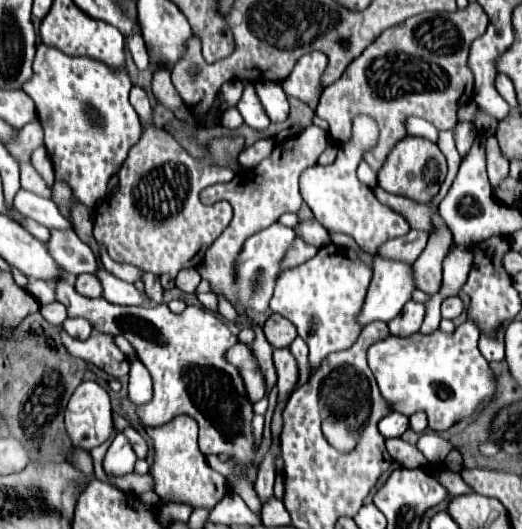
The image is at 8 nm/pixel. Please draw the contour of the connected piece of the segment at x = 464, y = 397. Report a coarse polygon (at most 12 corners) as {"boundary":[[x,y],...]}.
{"boundary":[[480,326],[368,348],[382,398],[444,432],[496,394]]}

